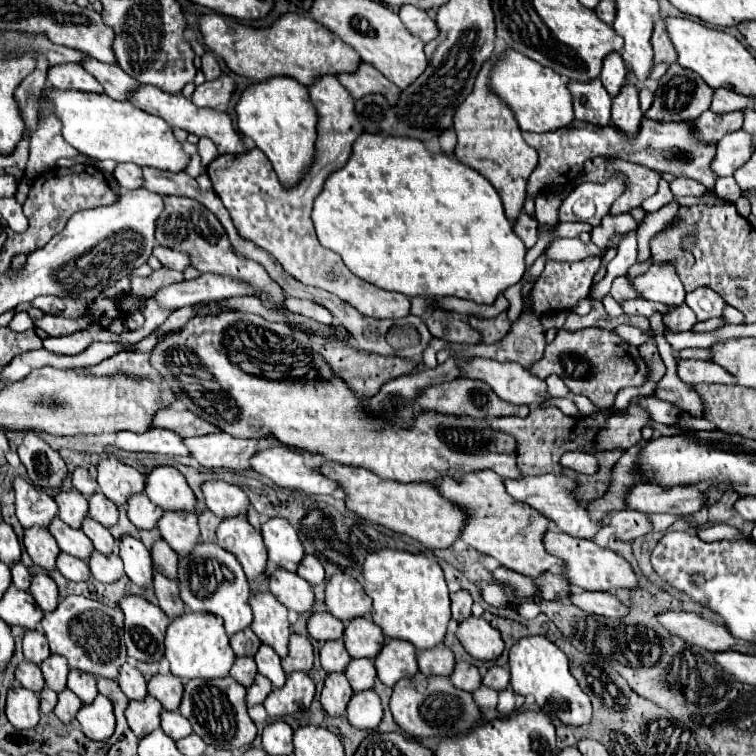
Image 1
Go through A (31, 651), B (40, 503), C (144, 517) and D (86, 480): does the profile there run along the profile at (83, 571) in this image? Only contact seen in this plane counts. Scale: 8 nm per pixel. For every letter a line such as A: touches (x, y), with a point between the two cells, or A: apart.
A: apart
B: apart
C: apart
D: apart

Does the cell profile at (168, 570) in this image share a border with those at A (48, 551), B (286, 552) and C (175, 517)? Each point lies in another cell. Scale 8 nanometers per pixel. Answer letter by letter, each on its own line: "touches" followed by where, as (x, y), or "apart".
A: apart
B: apart
C: touches (170, 546)

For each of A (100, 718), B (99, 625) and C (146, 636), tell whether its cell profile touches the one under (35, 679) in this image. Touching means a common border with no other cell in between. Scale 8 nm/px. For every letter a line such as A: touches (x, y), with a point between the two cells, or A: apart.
A: apart
B: apart
C: apart

